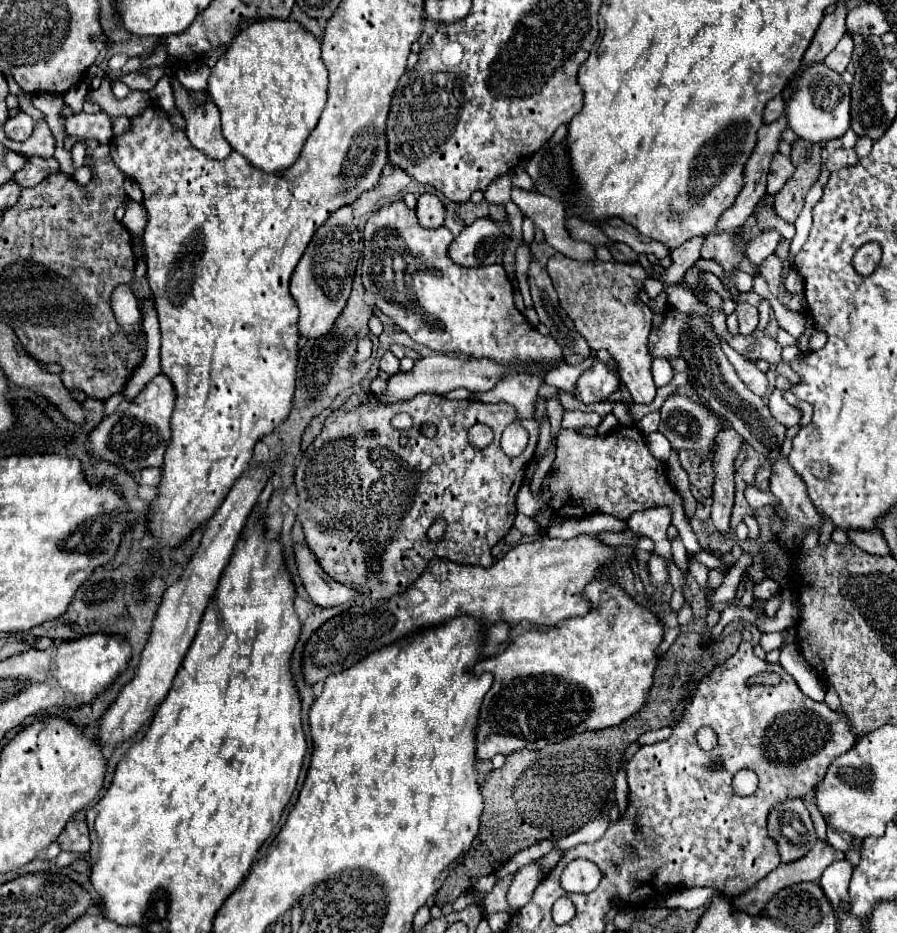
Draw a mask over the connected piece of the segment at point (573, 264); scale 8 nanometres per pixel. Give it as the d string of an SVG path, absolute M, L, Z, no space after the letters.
M555 253L547 263L547 273L559 295L563 311L575 323L575 329L587 339L593 351L607 349L621 367L621 383L629 389L635 403L649 403L655 397L651 379L651 355L647 337L651 331L651 309L637 299L637 289L643 285L645 271L637 263L607 261L605 265L583 265L561 253Z

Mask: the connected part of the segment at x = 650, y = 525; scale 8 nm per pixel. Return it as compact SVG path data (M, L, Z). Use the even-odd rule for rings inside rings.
M655 507L655 509L633 513L627 519L627 529L637 533L639 537L653 539L657 555L671 557L671 543L667 539L669 523L671 523L671 511Z

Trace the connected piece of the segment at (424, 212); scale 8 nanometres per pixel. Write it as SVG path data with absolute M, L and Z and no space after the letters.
M423 193L417 197L417 219L423 227L441 227L445 219L445 205L433 193Z

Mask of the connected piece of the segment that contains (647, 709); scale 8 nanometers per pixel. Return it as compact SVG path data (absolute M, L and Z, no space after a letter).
M695 631L679 633L669 651L659 659L655 671L655 685L647 693L647 701L639 709L639 713L631 715L623 725L587 731L573 737L567 737L555 745L549 745L541 751L519 751L507 757L501 769L491 771L481 783L483 795L483 815L479 833L467 851L463 863L459 863L451 875L447 877L441 891L435 895L433 903L437 907L453 905L457 897L463 893L471 893L475 889L475 881L479 875L491 875L497 871L499 863L505 865L515 853L539 843L541 839L557 839L575 833L585 823L593 821L607 795L615 787L617 765L625 753L625 749L637 741L639 735L647 731L655 731L667 725L675 725L671 713L685 695L685 681L689 677L705 677L717 661L725 661L735 653L741 643L741 633L735 631L725 641L719 641L715 647L709 643L701 647L701 635Z

